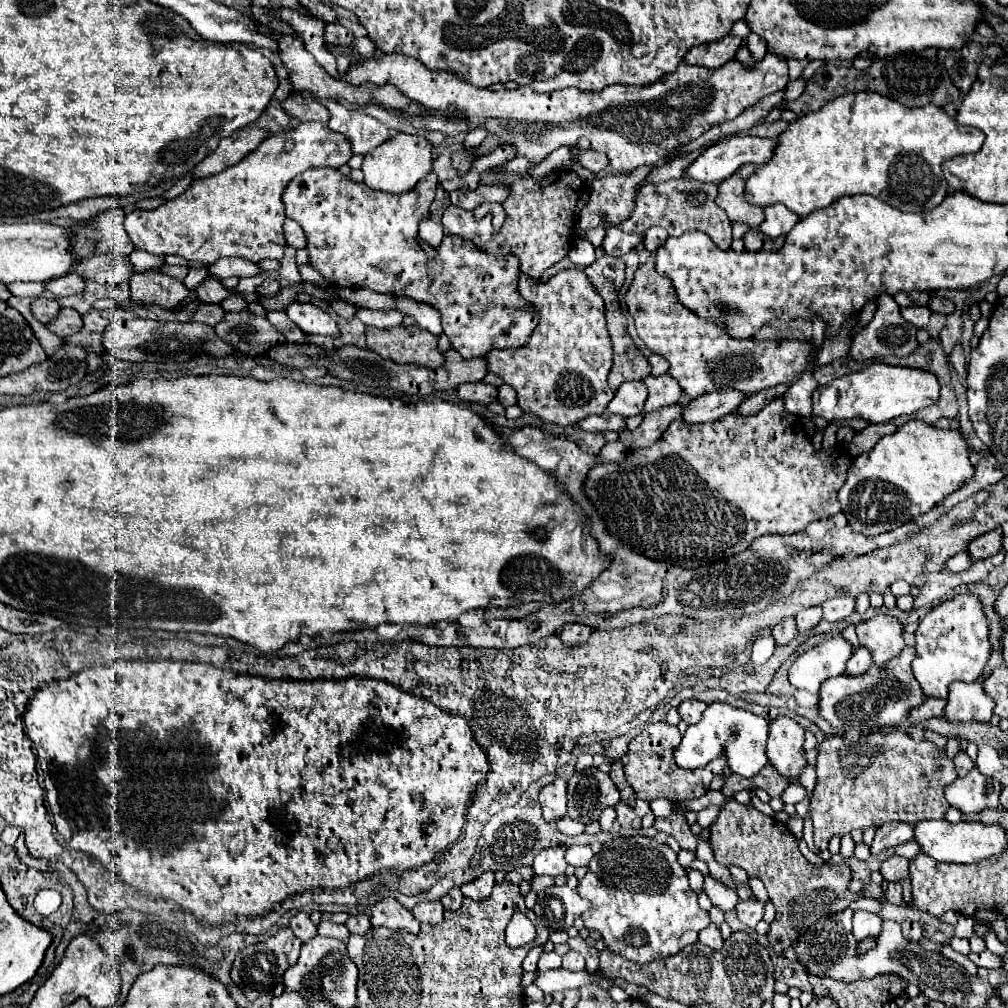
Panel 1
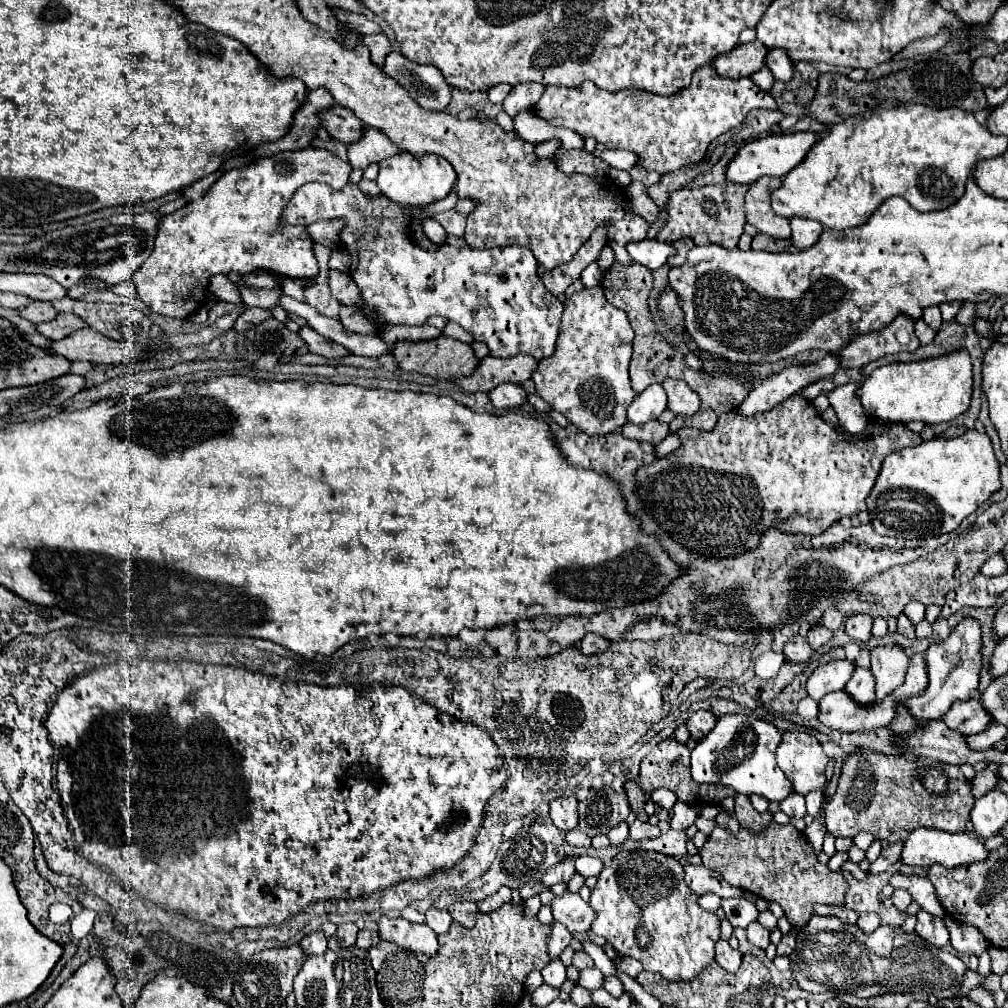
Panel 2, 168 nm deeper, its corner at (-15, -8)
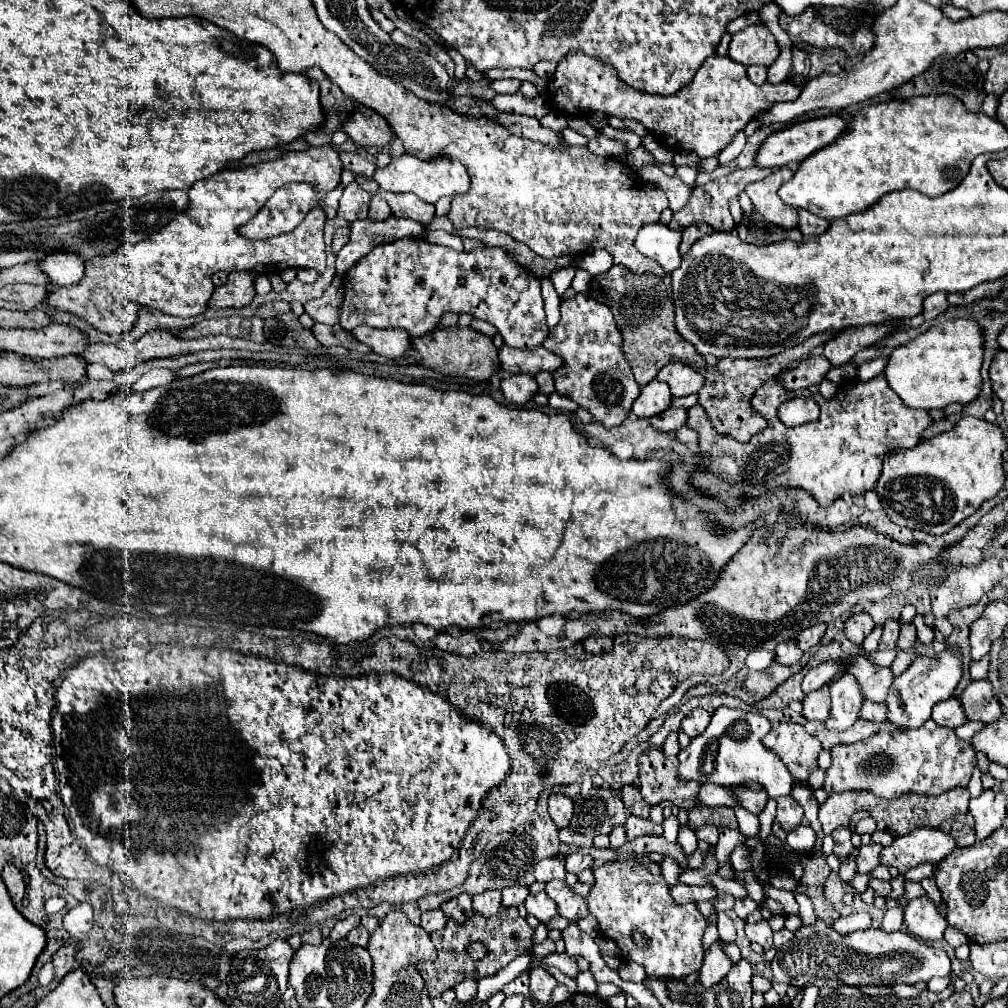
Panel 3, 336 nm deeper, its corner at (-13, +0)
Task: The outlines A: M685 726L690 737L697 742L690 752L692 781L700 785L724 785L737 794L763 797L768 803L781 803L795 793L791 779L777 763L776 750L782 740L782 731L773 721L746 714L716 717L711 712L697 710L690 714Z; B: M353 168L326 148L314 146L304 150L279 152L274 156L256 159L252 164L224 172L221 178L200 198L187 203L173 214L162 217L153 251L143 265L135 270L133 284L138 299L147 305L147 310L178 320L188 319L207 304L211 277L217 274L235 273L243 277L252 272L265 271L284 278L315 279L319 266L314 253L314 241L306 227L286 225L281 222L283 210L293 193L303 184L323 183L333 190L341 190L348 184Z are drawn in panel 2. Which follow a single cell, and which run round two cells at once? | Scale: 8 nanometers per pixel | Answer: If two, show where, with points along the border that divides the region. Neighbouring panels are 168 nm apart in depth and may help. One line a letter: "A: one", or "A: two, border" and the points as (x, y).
A: two, border (717, 717), (714, 725), (705, 737), (697, 742)
B: one

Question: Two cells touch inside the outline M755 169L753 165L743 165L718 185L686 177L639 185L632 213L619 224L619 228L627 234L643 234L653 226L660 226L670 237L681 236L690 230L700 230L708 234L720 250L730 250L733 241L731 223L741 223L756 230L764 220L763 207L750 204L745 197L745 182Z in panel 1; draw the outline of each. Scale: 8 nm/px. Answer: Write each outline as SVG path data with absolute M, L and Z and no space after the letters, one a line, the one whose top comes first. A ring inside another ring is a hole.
M743 165L730 178L720 182L715 202L725 210L730 223L741 223L756 230L764 220L763 207L750 204L745 197L745 182L755 169L753 165Z
M679 178L657 184L639 185L633 201L632 213L619 224L627 234L643 234L653 226L664 228L670 237L678 237L690 230L700 230L708 234L720 250L730 250L732 225L725 210L715 202L718 195L717 184L705 183L691 178Z

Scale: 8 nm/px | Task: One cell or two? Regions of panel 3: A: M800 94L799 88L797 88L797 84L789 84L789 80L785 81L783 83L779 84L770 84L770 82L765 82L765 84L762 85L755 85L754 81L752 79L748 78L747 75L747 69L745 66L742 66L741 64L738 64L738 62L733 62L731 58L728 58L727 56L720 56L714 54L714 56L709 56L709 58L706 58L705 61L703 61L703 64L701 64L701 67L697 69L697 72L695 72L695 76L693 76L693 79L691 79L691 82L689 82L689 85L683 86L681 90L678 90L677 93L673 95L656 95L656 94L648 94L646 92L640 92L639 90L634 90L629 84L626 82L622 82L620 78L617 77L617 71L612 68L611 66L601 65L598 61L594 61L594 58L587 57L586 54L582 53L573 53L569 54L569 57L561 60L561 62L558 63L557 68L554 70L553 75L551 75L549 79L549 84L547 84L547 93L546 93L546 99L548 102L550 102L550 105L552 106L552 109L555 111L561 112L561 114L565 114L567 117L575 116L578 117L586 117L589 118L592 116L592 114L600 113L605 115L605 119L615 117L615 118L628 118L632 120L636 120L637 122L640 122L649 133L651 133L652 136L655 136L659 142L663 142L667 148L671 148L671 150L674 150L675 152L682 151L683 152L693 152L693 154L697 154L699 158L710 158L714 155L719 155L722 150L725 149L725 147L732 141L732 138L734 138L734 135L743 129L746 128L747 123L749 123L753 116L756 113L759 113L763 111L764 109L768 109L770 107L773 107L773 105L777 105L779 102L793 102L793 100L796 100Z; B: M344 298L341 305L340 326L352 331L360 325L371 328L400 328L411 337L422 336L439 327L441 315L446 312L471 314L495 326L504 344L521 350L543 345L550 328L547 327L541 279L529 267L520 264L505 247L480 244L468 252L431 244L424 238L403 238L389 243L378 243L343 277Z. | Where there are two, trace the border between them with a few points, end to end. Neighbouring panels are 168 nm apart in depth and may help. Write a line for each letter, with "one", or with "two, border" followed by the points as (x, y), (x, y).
A: one
B: one

